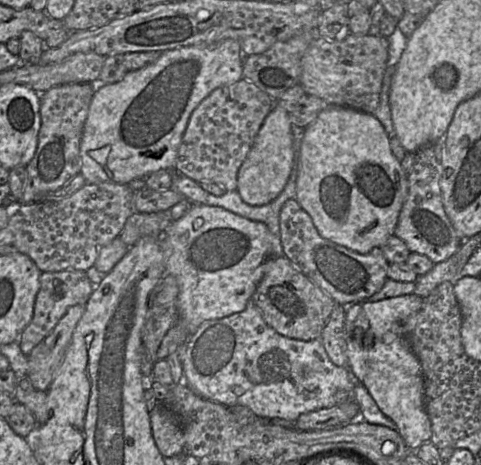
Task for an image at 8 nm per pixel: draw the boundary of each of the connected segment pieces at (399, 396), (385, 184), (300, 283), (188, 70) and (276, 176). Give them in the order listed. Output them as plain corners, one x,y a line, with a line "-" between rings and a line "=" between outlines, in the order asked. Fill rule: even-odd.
412,293
379,301
353,303
345,308
348,369
362,384
381,412
397,426
410,449
430,441
431,421
425,407
424,379
419,359
404,335
406,320
422,306
423,298
=
329,105
305,127
300,145
295,199
310,216
322,238
359,254
367,254
394,235
407,196
408,179
401,162
391,152
389,140
390,136
373,114
337,105
=
285,256
271,257
266,262
263,276
251,299
267,325
284,337
302,341
319,339
332,310
337,306
329,295
298,270
=
226,39
214,45
163,51
153,63
128,71
116,83
97,85
80,138
80,174
86,184
128,184
159,170
173,170
194,109
215,89
242,79
240,44
=
273,106
237,173
236,192
251,206
262,206
274,200
283,190
290,176
294,158
292,125
288,113
279,106

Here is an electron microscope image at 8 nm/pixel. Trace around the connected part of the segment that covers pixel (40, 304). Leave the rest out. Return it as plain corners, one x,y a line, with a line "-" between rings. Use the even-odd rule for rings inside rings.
85,271
41,272
39,276
39,290
35,297
32,318
21,332
17,341
22,353
26,356
30,354
32,349
51,333
70,307
77,304
85,305
93,288
94,285
88,279

